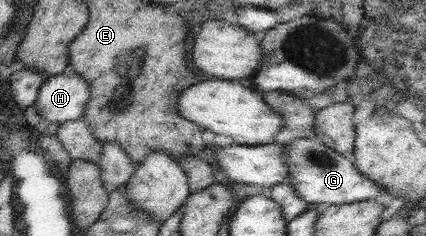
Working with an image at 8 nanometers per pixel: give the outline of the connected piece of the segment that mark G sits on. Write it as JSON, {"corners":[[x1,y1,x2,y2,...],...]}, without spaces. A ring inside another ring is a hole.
{"corners":[[299,138,287,141,283,146,285,165,287,165,287,181,291,183,293,191,307,204,319,204,320,207,340,205,351,202,377,198,383,189,359,173,353,163,343,155,333,151,331,147,321,144,317,138]]}

